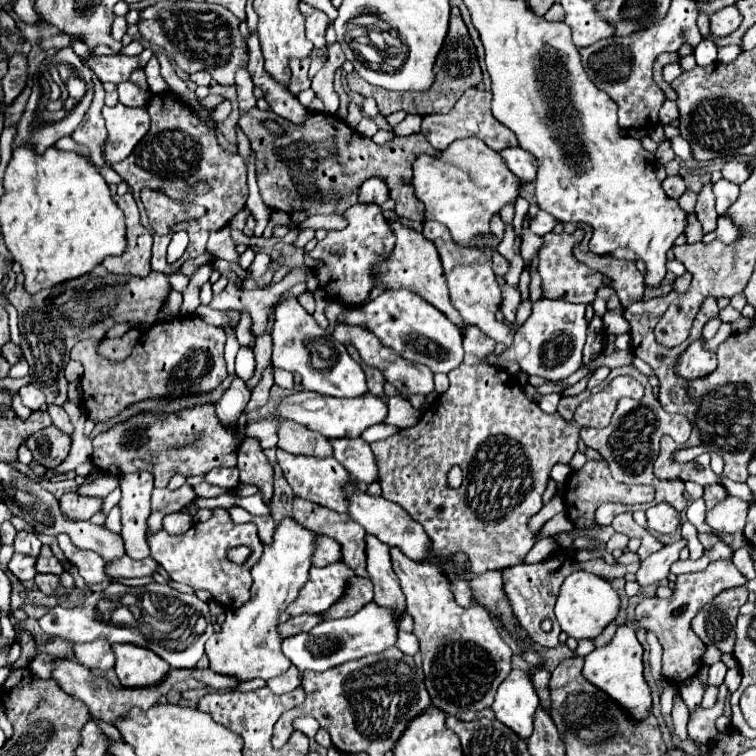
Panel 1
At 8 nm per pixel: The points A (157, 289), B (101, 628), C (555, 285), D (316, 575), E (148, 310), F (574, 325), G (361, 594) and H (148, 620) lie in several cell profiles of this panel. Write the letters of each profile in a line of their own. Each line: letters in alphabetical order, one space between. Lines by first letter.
A E
B H
C
D
F
G

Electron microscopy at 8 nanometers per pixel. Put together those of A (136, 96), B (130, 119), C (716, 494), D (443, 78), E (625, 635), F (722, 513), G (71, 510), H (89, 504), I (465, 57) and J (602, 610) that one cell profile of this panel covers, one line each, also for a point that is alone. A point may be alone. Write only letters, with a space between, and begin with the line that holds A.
A
B
C
D I
E
F
G H
J

